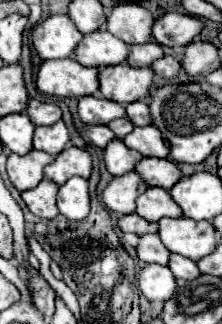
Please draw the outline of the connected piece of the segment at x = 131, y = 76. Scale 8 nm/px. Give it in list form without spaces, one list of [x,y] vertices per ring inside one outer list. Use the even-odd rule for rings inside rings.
[[[128,64],[100,68],[100,94],[118,104],[130,104],[142,96],[150,96],[154,82],[152,68],[132,68]]]

